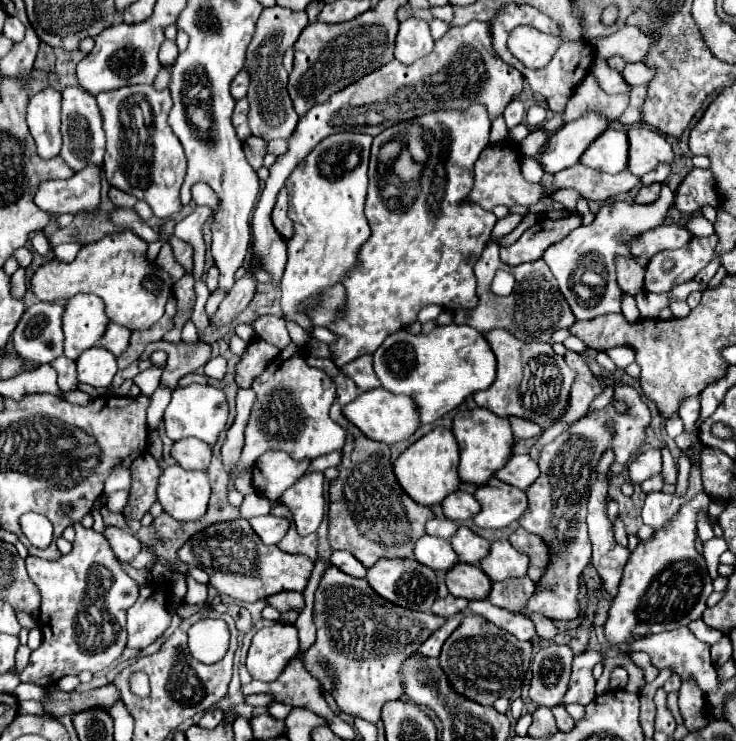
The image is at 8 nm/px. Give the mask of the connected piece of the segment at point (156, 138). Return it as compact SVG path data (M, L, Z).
M125 86L115 92L97 96L103 114L103 128L107 134L107 154L103 174L111 186L149 202L157 218L171 218L183 210L179 190L185 178L187 160L179 138L167 124L173 106L169 90L155 90L153 86Z

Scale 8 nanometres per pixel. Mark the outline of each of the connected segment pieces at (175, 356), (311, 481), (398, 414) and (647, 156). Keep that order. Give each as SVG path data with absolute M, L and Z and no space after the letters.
M159 340L159 342L149 344L145 350L149 350L149 354L155 350L167 352L167 366L163 370L161 384L169 386L171 390L177 386L179 378L205 366L207 360L211 358L211 346L209 344L189 344L189 342L173 344L173 342Z
M323 474L299 478L277 498L277 504L289 508L299 536L313 534L323 520Z
M385 388L361 392L353 402L343 408L343 416L353 422L365 436L385 444L395 444L409 438L419 428L417 408L409 396L397 396Z
M635 124L627 130L629 136L629 172L641 178L643 174L651 172L659 162L671 162L673 150L671 144L661 136L661 132L645 126Z

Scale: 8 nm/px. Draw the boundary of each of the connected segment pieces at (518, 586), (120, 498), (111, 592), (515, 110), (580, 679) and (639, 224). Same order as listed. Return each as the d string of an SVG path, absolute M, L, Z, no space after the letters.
M527 576L521 578L509 578L503 582L493 582L489 600L499 606L507 608L511 612L525 612L525 604L529 602L529 596L535 590L535 582Z
M117 490L117 492L107 494L107 504L105 506L113 512L121 512L125 502L127 502L127 490Z
M81 524L73 526L77 538L73 550L57 562L47 562L35 556L27 556L27 572L33 584L41 592L41 608L37 620L43 626L43 642L31 652L27 668L21 672L21 682L37 686L53 686L67 674L79 674L81 670L99 672L113 664L125 644L125 612L139 596L139 584L129 578L121 562L111 552L107 540Z
M515 98L503 112L503 118L505 118L505 124L507 124L507 130L515 128L517 124L523 122L525 118L525 104L521 102L521 98Z
M581 652L575 656L573 660L573 674L571 674L571 682L569 682L569 690L563 698L563 704L589 704L595 700L595 678L591 674L593 666L601 660L599 652Z
M663 182L661 196L653 204L627 204L627 202L613 202L603 204L597 212L595 220L589 226L575 228L567 238L549 246L543 254L545 264L551 268L553 276L557 278L559 290L571 306L571 312L577 320L593 320L595 316L621 312L621 288L615 280L615 256L629 254L629 248L621 244L619 234L641 234L657 224L663 222L667 210L671 208L673 192Z

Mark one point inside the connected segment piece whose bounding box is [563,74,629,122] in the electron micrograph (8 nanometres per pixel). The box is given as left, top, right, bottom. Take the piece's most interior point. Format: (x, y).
(588, 97)

